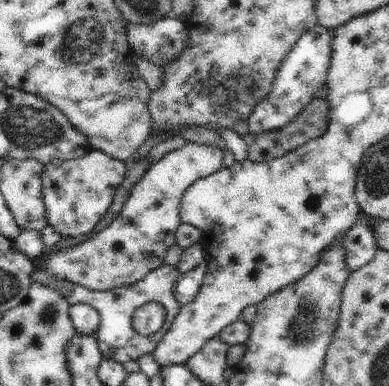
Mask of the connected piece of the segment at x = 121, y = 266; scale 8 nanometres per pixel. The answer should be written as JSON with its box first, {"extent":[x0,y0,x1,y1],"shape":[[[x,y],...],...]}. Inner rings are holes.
{"extent":[44,141,224,291],"shape":[[[189,141],[182,148],[166,153],[135,184],[120,214],[108,228],[78,246],[52,252],[44,258],[47,271],[95,291],[132,286],[142,280],[146,274],[165,264],[166,252],[176,243],[177,228],[183,223],[179,215],[182,195],[197,180],[222,169],[222,158],[224,153],[220,148]]]}

